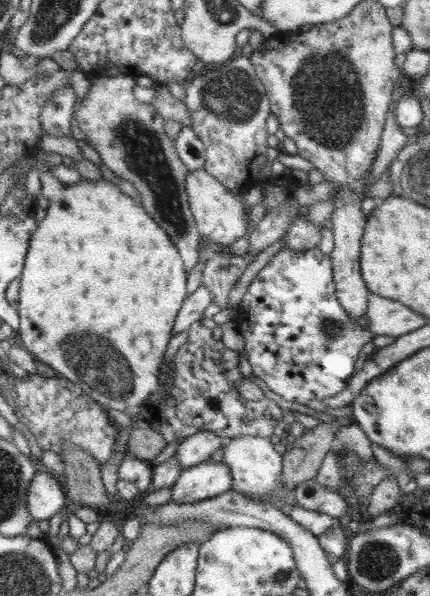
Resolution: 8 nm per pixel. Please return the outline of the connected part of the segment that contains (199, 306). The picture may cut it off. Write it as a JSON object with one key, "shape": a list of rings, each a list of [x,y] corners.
{"shape":[[[200,285],[193,293],[188,294],[183,300],[179,313],[177,313],[171,337],[188,330],[195,321],[200,321],[205,309],[209,307],[211,302],[213,302],[211,290],[208,290],[203,285]]]}

